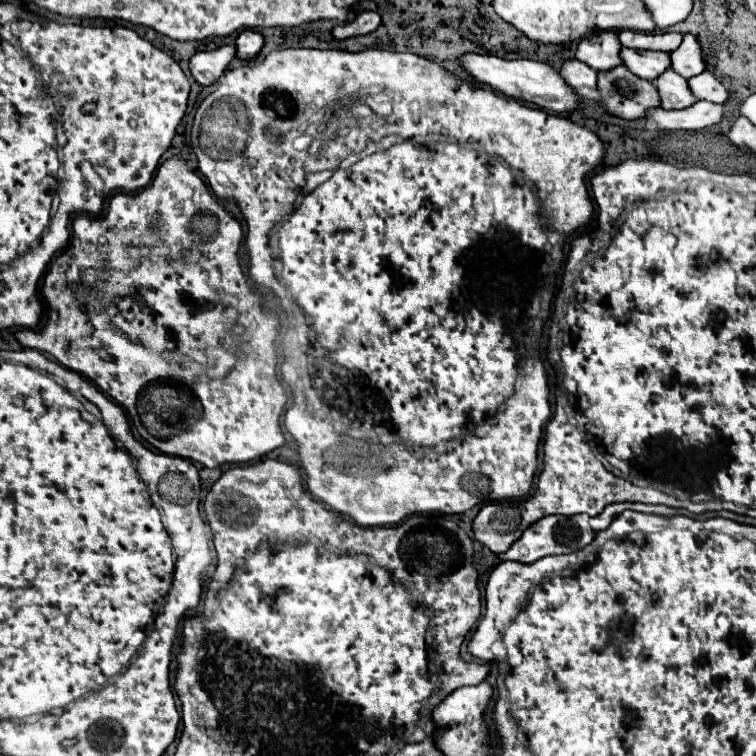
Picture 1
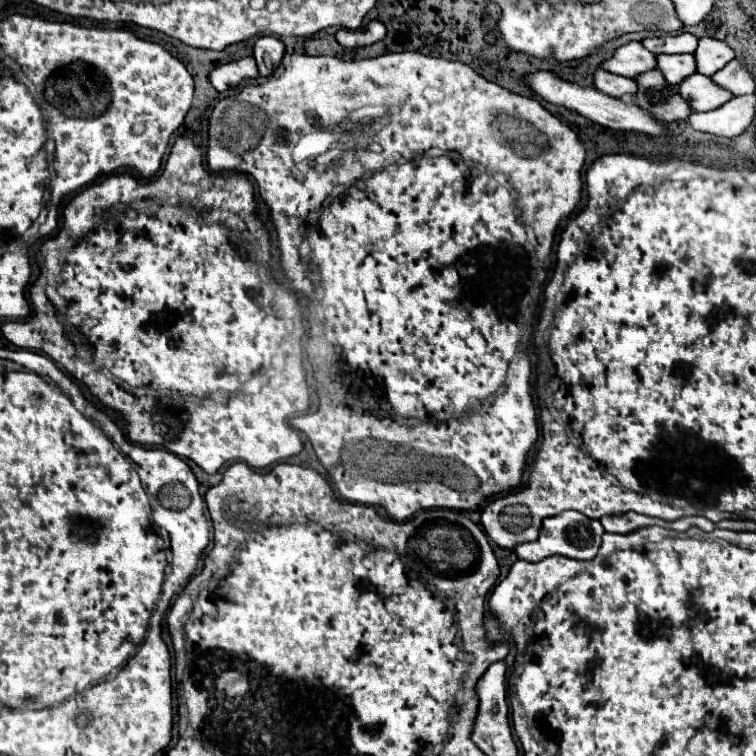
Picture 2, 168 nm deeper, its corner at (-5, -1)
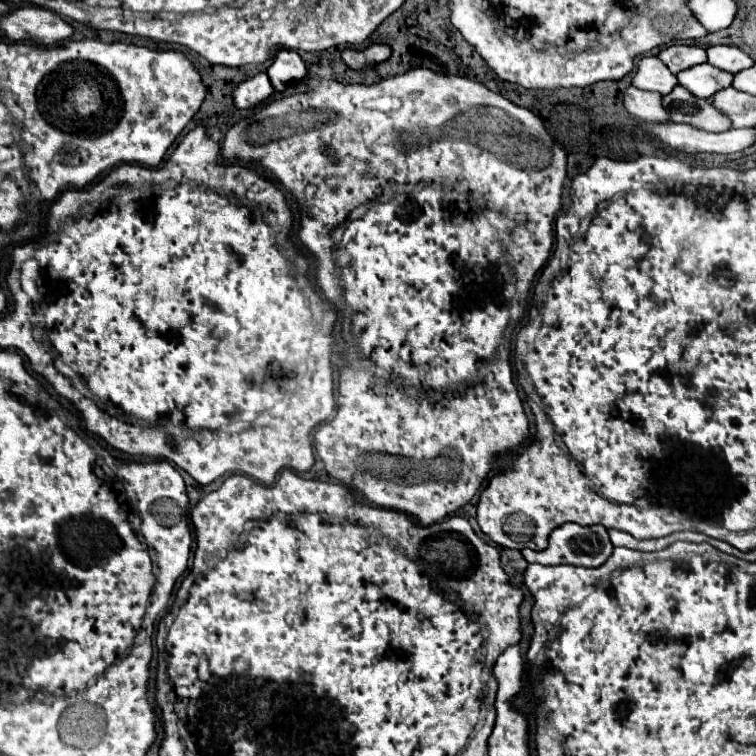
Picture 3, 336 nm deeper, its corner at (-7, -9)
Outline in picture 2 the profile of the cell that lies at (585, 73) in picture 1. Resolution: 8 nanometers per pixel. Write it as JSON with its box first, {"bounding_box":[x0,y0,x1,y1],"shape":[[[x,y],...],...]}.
{"bounding_box":[594,69,638,99],"shape":[[[598,69],[594,73],[594,85],[598,91],[610,95],[610,97],[622,97],[622,99],[628,99],[628,97],[634,97],[636,91],[638,91],[638,85],[634,79],[626,79],[626,77],[620,77],[620,75],[614,75],[614,73],[608,73],[604,69]]]}

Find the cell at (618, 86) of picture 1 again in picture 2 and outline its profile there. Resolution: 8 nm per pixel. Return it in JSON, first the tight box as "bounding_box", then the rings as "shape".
{"bounding_box":[634,69,692,121],"shape":[[[656,69],[656,71],[648,71],[646,75],[640,75],[636,79],[638,83],[638,95],[634,97],[634,101],[654,113],[654,117],[658,117],[660,121],[686,121],[692,115],[692,107],[688,105],[688,101],[682,97],[676,87],[670,85],[668,91],[668,81],[664,79],[664,75]]]}

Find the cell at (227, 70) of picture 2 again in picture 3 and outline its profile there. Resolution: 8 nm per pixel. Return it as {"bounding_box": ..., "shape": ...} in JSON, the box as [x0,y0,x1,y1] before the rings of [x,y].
{"bounding_box":[232,73,274,109],"shape":[[[258,73],[242,83],[238,83],[232,89],[232,101],[238,109],[246,109],[246,107],[256,107],[258,103],[262,103],[264,99],[268,99],[274,93],[270,79],[266,73]]]}

